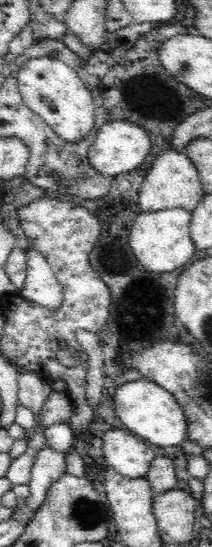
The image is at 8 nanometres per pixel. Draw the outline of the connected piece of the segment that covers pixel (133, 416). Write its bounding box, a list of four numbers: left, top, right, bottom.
[114,379,188,447]

